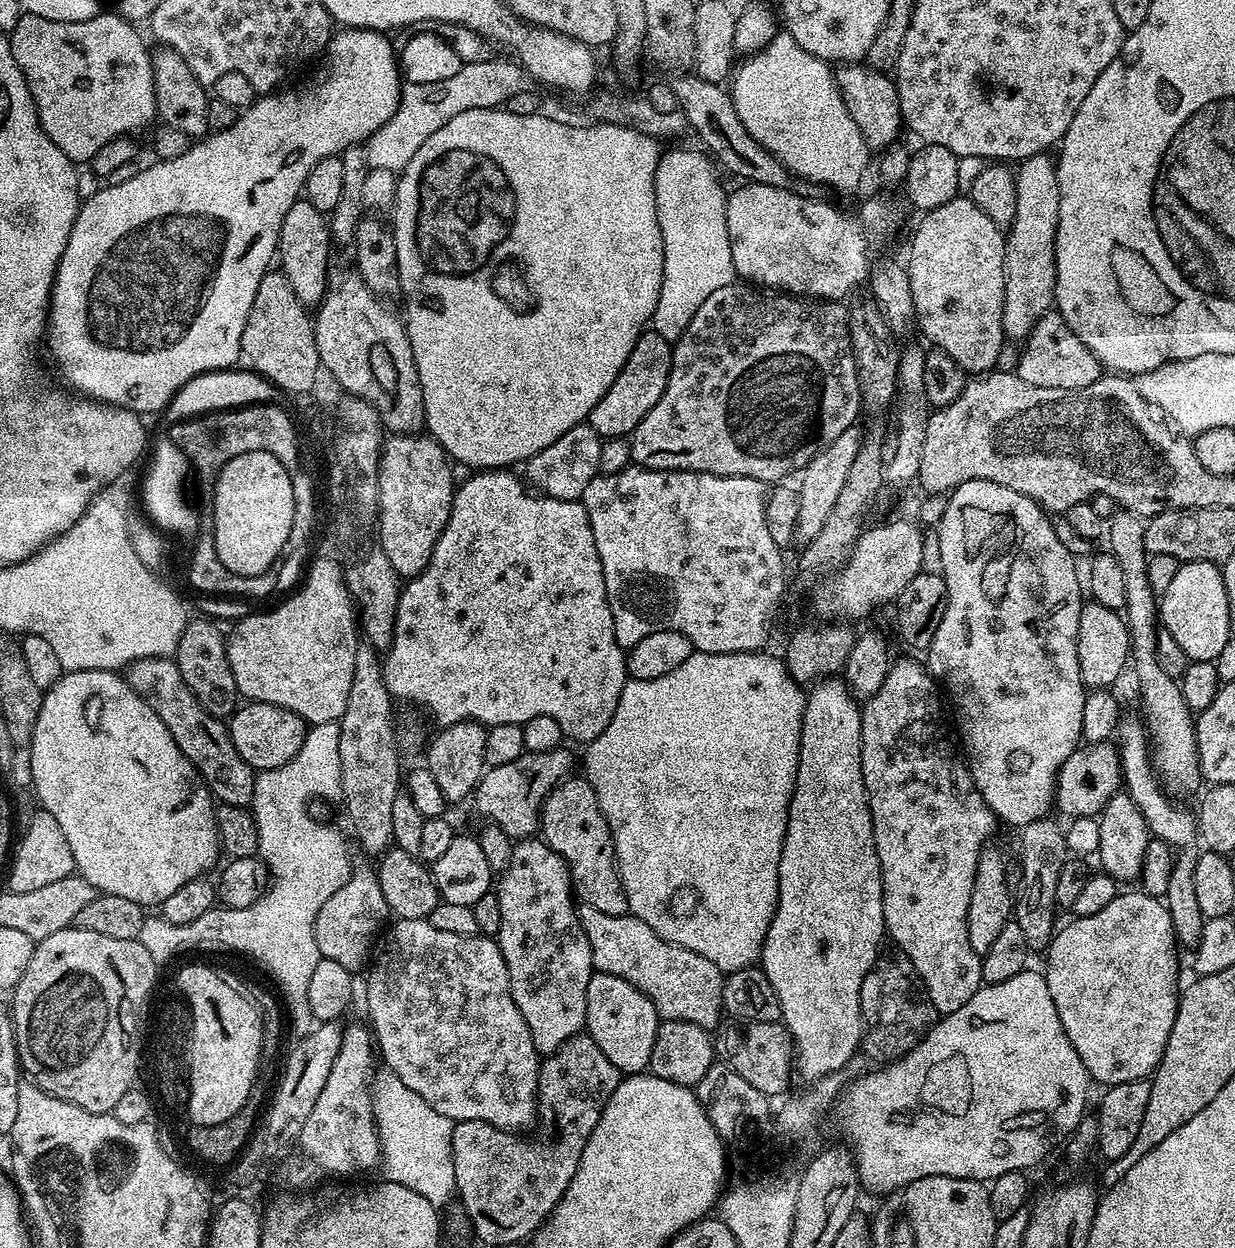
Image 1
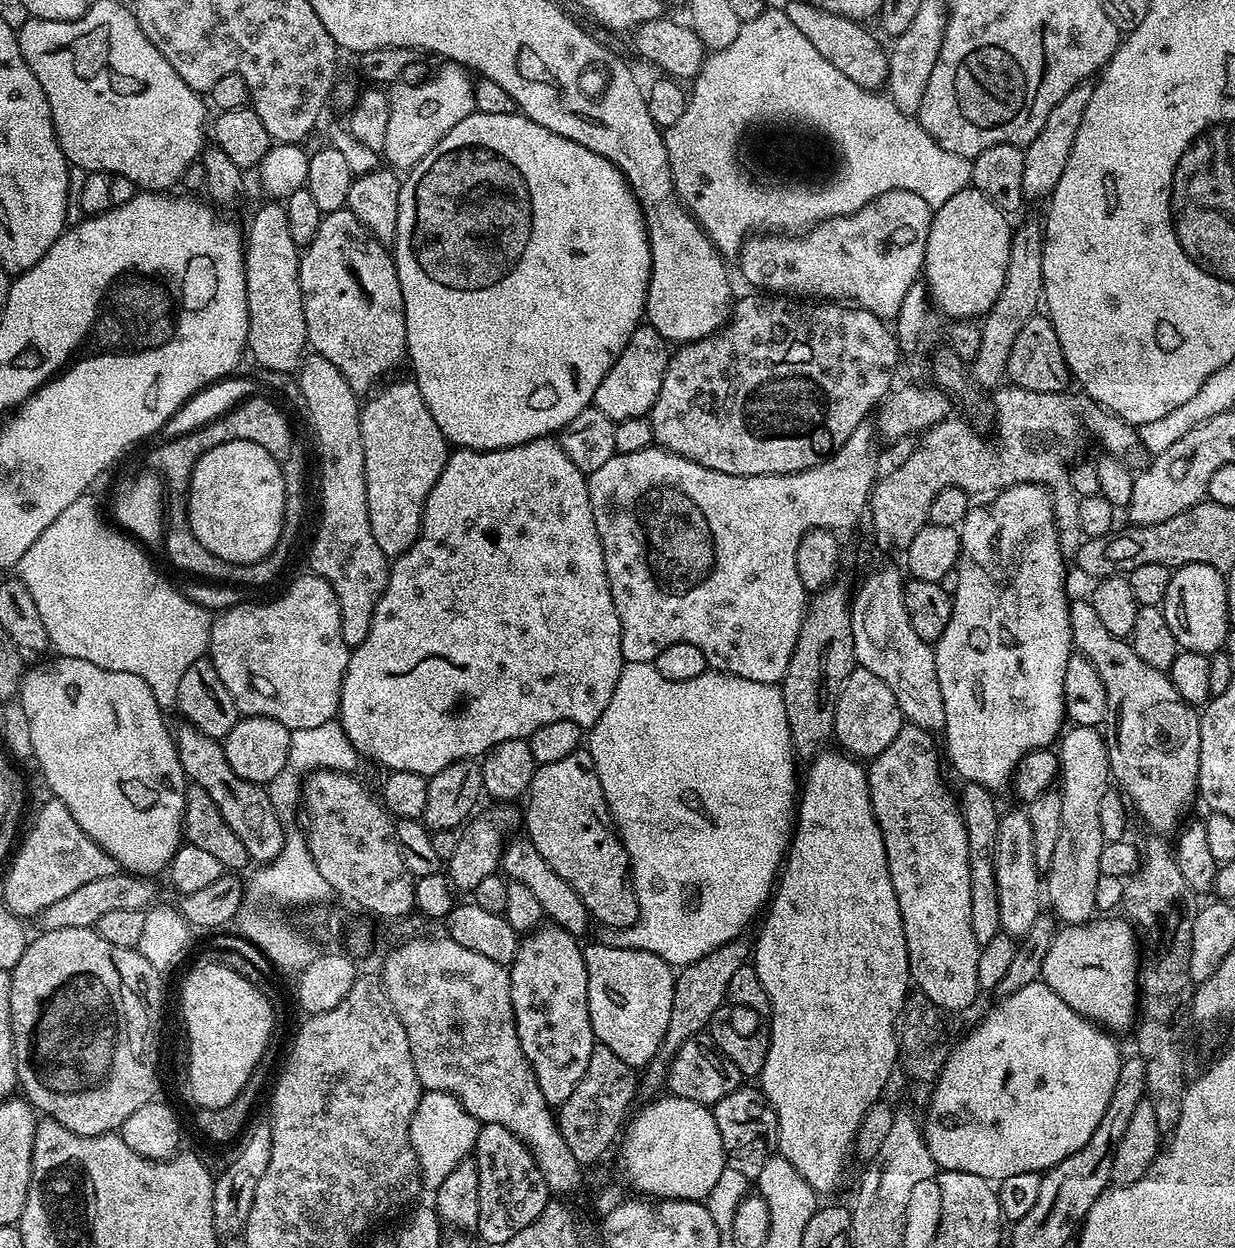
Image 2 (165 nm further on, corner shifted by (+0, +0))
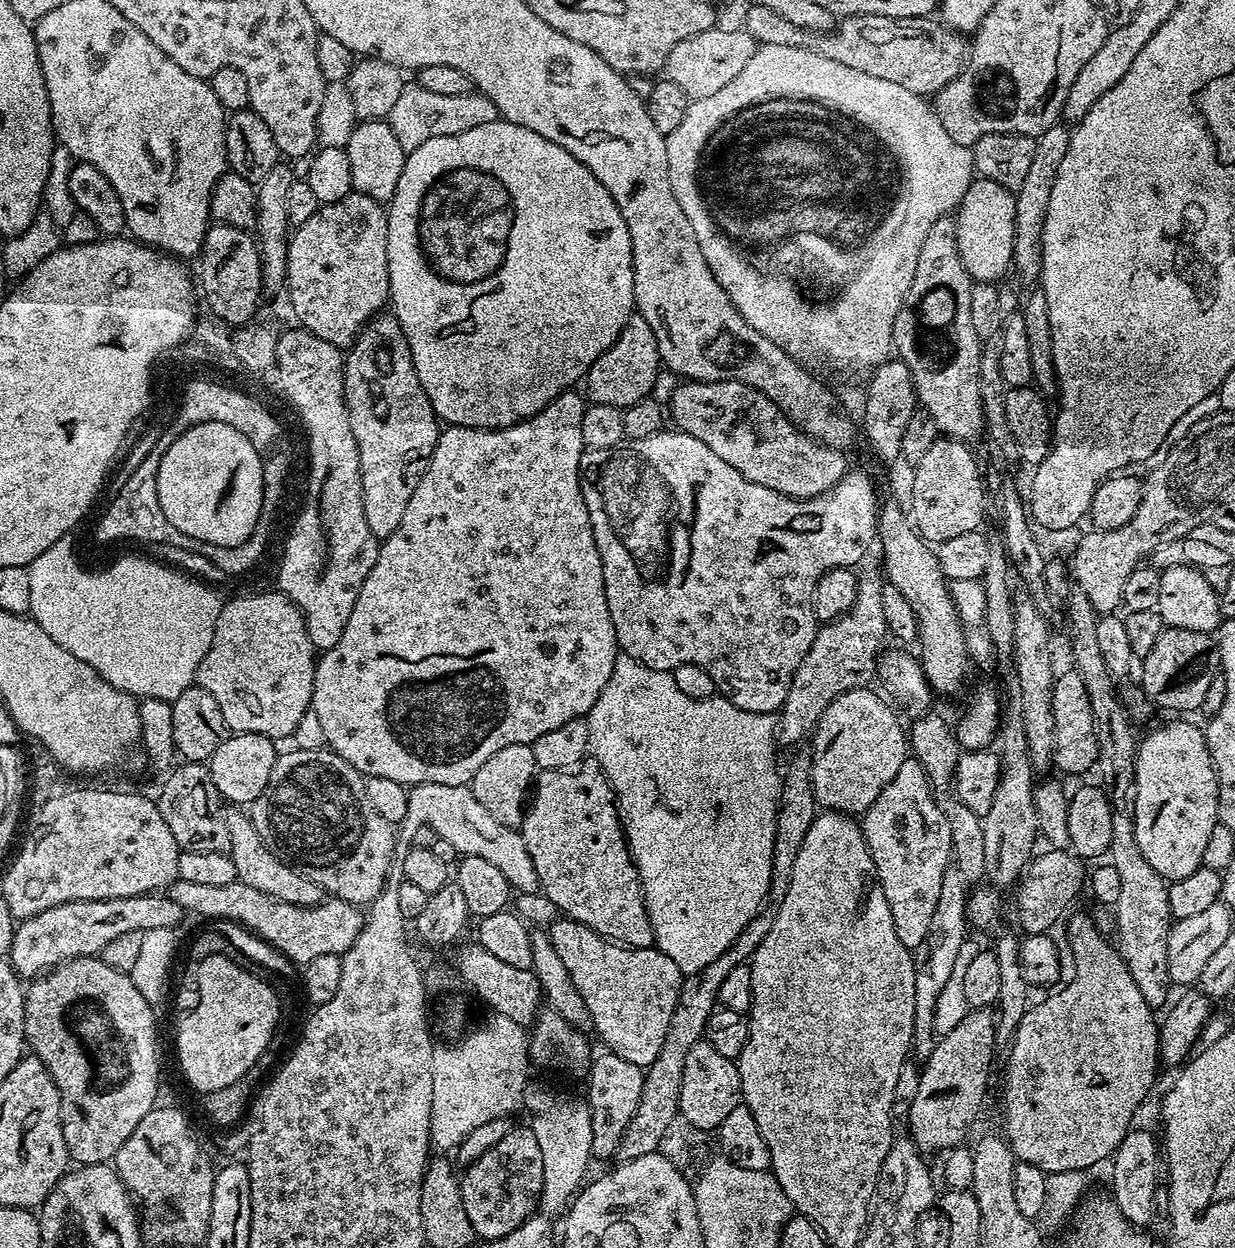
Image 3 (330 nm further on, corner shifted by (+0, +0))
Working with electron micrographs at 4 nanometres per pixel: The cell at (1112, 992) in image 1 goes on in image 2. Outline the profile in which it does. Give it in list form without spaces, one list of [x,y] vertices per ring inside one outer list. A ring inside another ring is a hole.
[[[1093,918],[1086,924],[1070,924],[1057,931],[1050,950],[1046,953],[1046,962],[1042,962],[1040,971],[1047,991],[1058,994],[1066,1006],[1070,1006],[1080,1016],[1093,1024],[1113,1033],[1121,1034],[1133,1027],[1138,1015],[1138,977],[1140,974],[1141,949],[1138,947],[1138,933],[1127,919]]]

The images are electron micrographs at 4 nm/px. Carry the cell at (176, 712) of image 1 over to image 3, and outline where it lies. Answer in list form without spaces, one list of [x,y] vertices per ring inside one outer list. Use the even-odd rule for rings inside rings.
[[[232,806],[224,813],[226,818],[226,830],[230,830],[230,850],[228,855],[232,857],[236,867],[236,879],[246,886],[254,886],[254,890],[262,890],[262,894],[270,894],[282,902],[290,902],[298,906],[310,907],[311,904],[319,904],[325,899],[324,889],[297,870],[287,859],[275,856],[273,849],[262,842],[258,830],[254,830],[254,822],[247,811]]]

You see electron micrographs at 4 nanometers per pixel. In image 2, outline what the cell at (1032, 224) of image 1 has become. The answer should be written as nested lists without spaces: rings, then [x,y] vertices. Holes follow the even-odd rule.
[[[1085,82],[1078,85],[1070,94],[1050,110],[1050,118],[1046,118],[1046,126],[1024,148],[1024,165],[1022,166],[1022,190],[1029,201],[1051,197],[1058,178],[1062,178],[1062,170],[1066,170],[1066,162],[1070,158],[1070,150],[1074,146],[1074,138],[1078,138],[1078,126],[1082,126],[1082,118],[1086,106],[1090,106],[1093,85]]]

